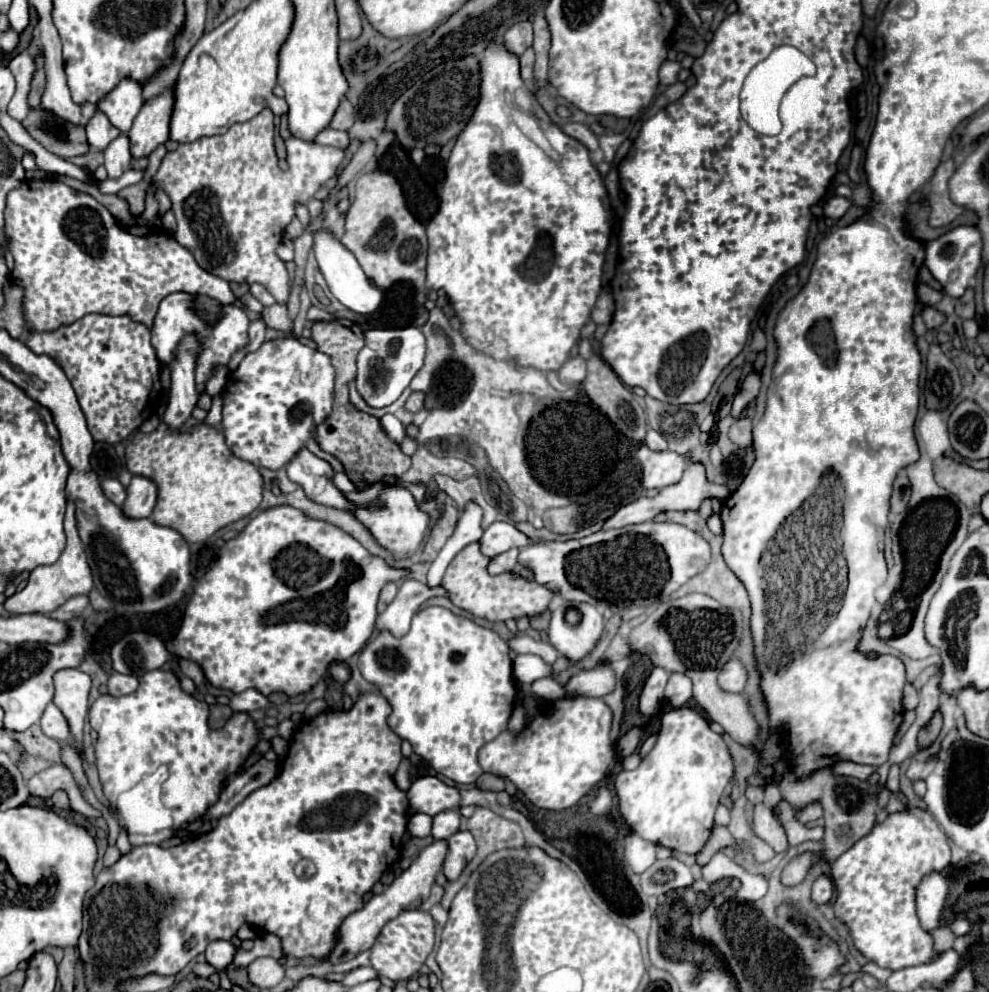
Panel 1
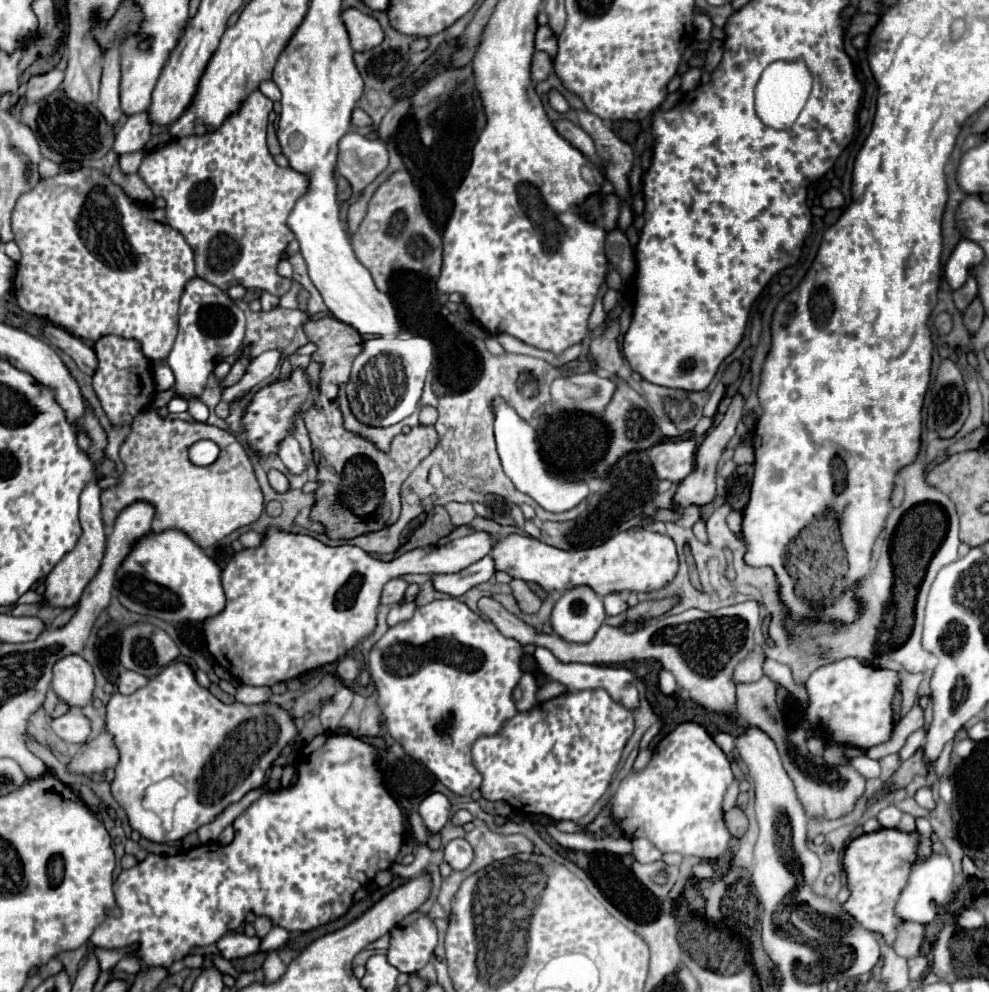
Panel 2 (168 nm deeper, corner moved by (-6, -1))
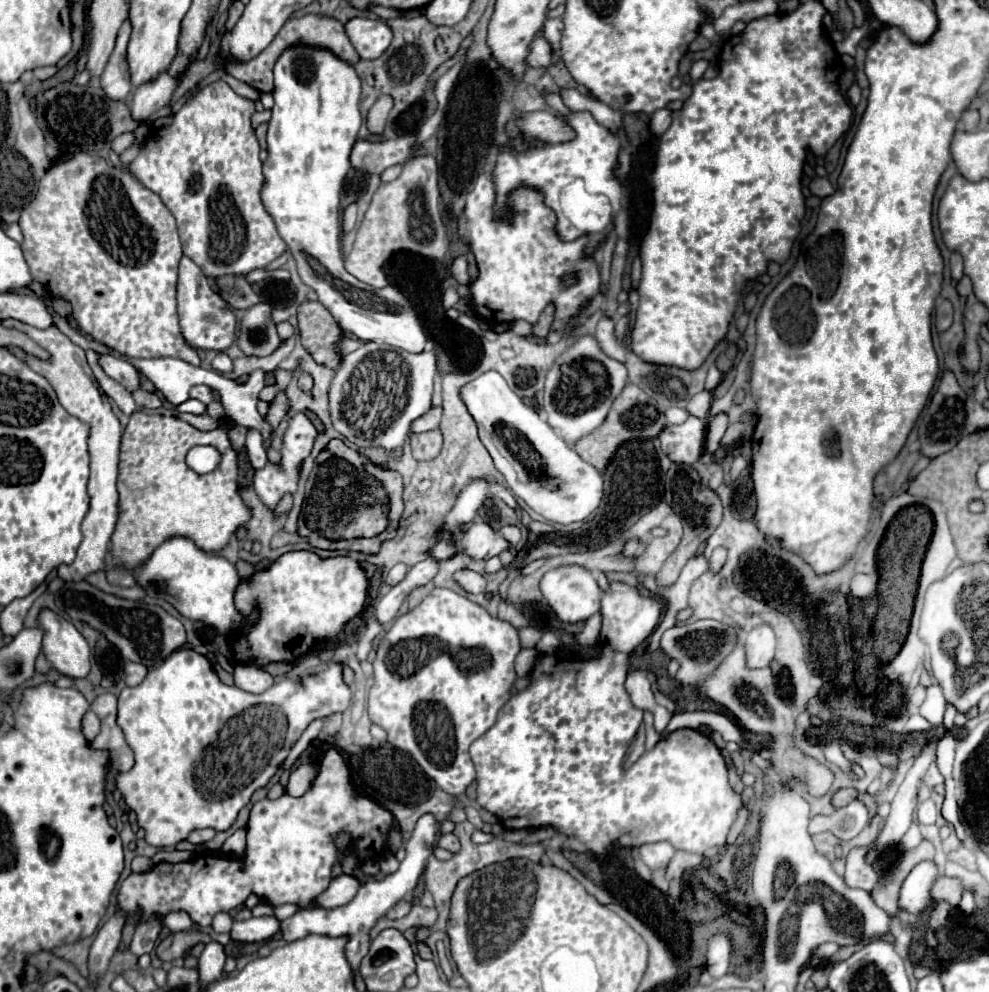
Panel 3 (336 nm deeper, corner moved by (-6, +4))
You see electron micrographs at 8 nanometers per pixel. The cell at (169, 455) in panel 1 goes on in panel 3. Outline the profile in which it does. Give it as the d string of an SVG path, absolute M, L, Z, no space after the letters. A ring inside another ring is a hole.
M135 412L123 432L121 438L121 464L119 464L119 524L111 538L111 558L113 566L133 570L149 556L157 546L173 536L183 536L195 542L197 548L203 552L217 552L227 546L231 534L249 520L251 512L245 506L239 488L237 488L237 454L231 448L227 432L223 428L215 428L211 432L201 432L187 422L177 420L175 416L161 416L161 414L143 414ZM197 446L215 446L221 454L219 466L211 474L195 474L187 464L187 452Z

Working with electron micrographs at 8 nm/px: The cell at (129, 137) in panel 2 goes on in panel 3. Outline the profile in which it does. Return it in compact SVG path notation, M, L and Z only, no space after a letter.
M167 70L161 72L157 78L139 84L133 90L133 104L131 104L131 114L135 120L145 120L153 116L153 112L165 108L181 84L181 76L173 76Z

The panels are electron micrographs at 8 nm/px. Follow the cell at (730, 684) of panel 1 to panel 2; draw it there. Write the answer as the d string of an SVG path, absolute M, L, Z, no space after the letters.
M757 647L753 653L749 653L733 671L733 681L735 683L753 683L763 677L763 651Z

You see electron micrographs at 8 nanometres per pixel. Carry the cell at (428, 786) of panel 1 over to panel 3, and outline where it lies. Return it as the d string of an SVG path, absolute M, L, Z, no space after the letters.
M425 814L419 818L407 846L405 846L405 860L399 864L397 872L393 874L387 874L383 880L375 880L375 878L369 878L361 888L359 892L355 894L355 898L345 904L345 906L339 906L339 908L333 908L333 910L319 910L319 908L305 908L305 910L299 910L297 914L293 914L291 918L283 920L281 922L281 934L283 934L283 940L285 942L295 942L295 940L301 940L309 934L323 934L323 936L331 936L331 938L347 938L347 944L345 944L345 956L347 956L347 962L351 964L353 970L359 968L359 962L361 958L367 954L369 950L369 932L371 928L377 924L379 918L383 918L387 914L389 908L393 908L399 900L403 900L417 884L419 876L423 874L425 870L425 860L431 856L431 850L437 842L437 822L431 814Z

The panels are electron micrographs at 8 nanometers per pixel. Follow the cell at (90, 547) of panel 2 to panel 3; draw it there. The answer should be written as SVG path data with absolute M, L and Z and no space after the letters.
M7 318L1 320L1 324L5 328L13 328L19 330L23 334L27 334L29 338L33 338L43 350L49 352L49 360L39 360L31 354L27 354L21 348L15 346L5 346L11 354L15 354L21 362L25 362L31 370L35 370L37 374L45 376L49 380L49 384L53 386L53 390L57 392L59 404L73 414L75 418L83 420L85 424L91 426L91 436L89 436L89 454L91 454L91 478L89 478L89 496L91 496L91 508L89 514L83 520L83 542L77 550L77 558L73 560L73 564L63 564L59 566L59 576L65 580L81 580L91 572L103 570L105 568L105 558L111 546L111 534L115 530L117 518L119 518L119 494L117 494L117 466L119 466L119 444L121 444L121 434L123 428L117 420L117 416L111 410L109 398L107 394L101 390L101 386L95 382L93 370L87 364L85 358L85 350L77 344L73 344L57 326L49 326L49 328L35 328L29 324L23 324L19 320Z

